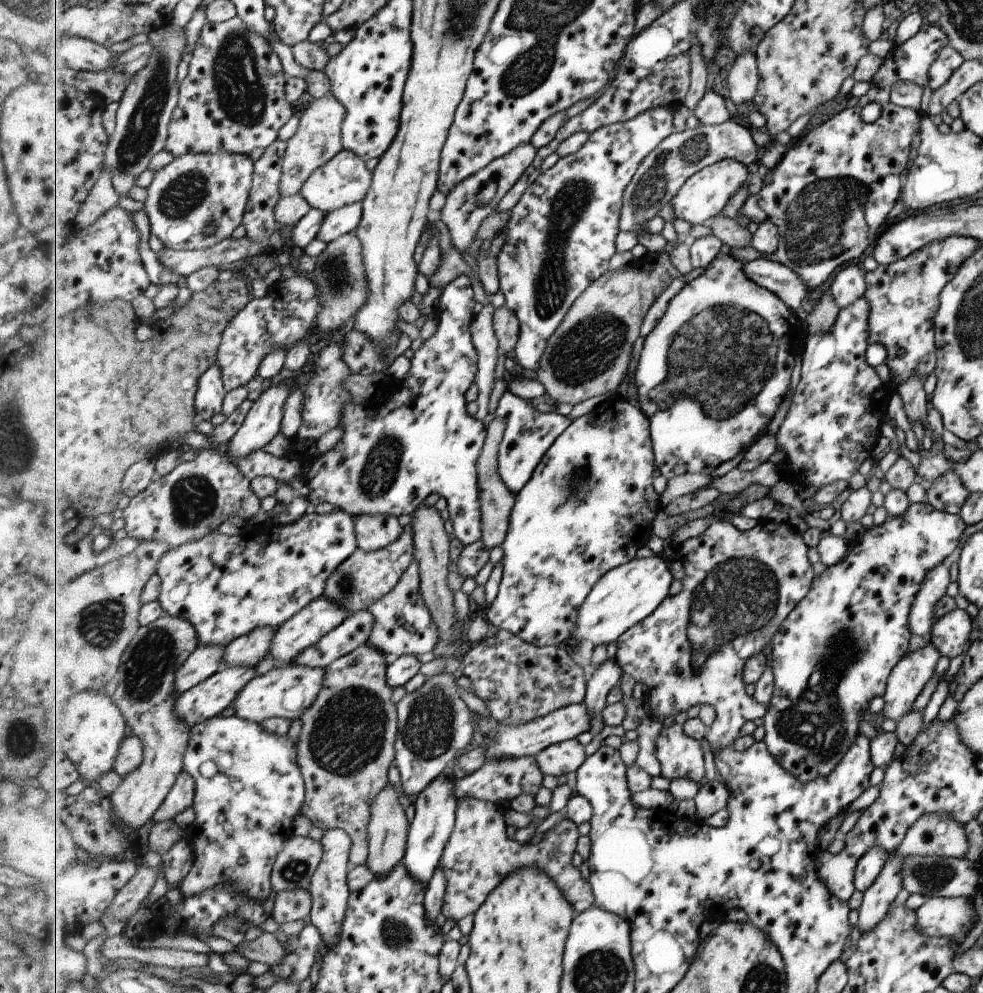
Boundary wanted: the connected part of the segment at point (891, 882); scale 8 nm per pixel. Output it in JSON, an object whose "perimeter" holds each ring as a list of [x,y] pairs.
{"perimeter":[[[889,857],[879,872],[875,883],[863,892],[863,900],[858,908],[857,929],[869,933],[888,912],[890,904],[902,889],[899,870],[903,857]]]}

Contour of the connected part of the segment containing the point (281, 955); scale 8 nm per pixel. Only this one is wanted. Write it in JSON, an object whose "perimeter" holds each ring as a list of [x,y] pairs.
{"perimeter":[[[265,933],[252,942],[235,944],[237,952],[245,956],[250,962],[260,962],[270,968],[282,964],[288,956],[285,946],[273,934]]]}

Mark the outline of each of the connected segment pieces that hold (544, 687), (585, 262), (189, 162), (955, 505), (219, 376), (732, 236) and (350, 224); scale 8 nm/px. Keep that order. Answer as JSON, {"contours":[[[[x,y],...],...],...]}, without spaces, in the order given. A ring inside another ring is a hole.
{"contours":[[[[494,630],[486,640],[473,645],[463,657],[462,664],[462,675],[473,683],[469,692],[481,698],[495,724],[523,725],[532,722],[554,711],[583,703],[588,692],[586,673],[567,648],[559,645],[539,647],[507,630]]],[[[668,106],[655,108],[652,111],[642,113],[632,120],[619,122],[618,124],[601,128],[600,130],[589,134],[587,142],[576,153],[560,158],[552,168],[545,170],[539,180],[533,184],[533,187],[529,188],[529,190],[523,194],[521,201],[511,212],[511,218],[504,228],[506,235],[505,244],[503,244],[503,248],[501,248],[501,252],[498,254],[498,266],[500,271],[500,290],[506,297],[505,305],[515,312],[515,315],[519,318],[521,324],[520,338],[512,356],[516,357],[518,364],[523,370],[539,370],[540,361],[543,359],[546,349],[549,347],[549,340],[552,339],[553,334],[555,334],[561,327],[561,324],[564,323],[573,304],[588,291],[591,284],[600,280],[601,276],[604,276],[609,271],[609,268],[611,268],[609,262],[611,262],[611,256],[615,256],[615,253],[618,252],[616,243],[622,232],[620,221],[622,209],[624,208],[625,192],[627,191],[629,184],[633,181],[643,160],[645,160],[645,158],[647,158],[647,156],[649,156],[665,138],[668,138],[675,132],[675,126],[673,126],[674,111],[675,110],[673,109],[669,109]]],[[[190,153],[177,157],[172,164],[156,172],[155,181],[147,190],[148,198],[144,203],[144,210],[148,214],[152,234],[161,240],[166,249],[175,251],[205,251],[223,243],[226,239],[231,239],[235,228],[244,223],[255,167],[255,160],[242,153]],[[210,223],[218,226],[213,235],[205,231]]],[[[946,473],[938,480],[925,486],[927,503],[936,510],[951,515],[958,515],[966,497],[967,491],[954,473]]],[[[215,364],[200,379],[196,395],[196,412],[198,419],[209,421],[222,413],[227,392],[224,388],[223,370]]],[[[717,216],[708,222],[708,226],[712,233],[724,243],[726,248],[752,246],[754,234],[749,232],[745,221]]],[[[362,202],[339,208],[333,213],[327,213],[317,238],[329,244],[331,241],[342,238],[345,234],[355,232],[362,222],[363,214]]]]}

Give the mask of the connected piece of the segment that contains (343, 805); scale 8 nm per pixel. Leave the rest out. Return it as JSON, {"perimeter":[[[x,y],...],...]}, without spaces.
{"perimeter":[[[370,643],[361,646],[346,656],[335,660],[325,669],[324,688],[317,696],[316,702],[303,714],[302,729],[298,742],[298,764],[306,783],[306,802],[303,804],[302,812],[315,824],[316,827],[327,832],[330,829],[345,830],[351,836],[351,852],[349,852],[349,866],[351,868],[367,864],[369,855],[368,827],[372,819],[372,807],[381,795],[381,792],[389,785],[389,770],[391,764],[396,760],[396,739],[399,735],[400,722],[398,720],[398,704],[393,701],[394,688],[388,682],[388,657]]]}

